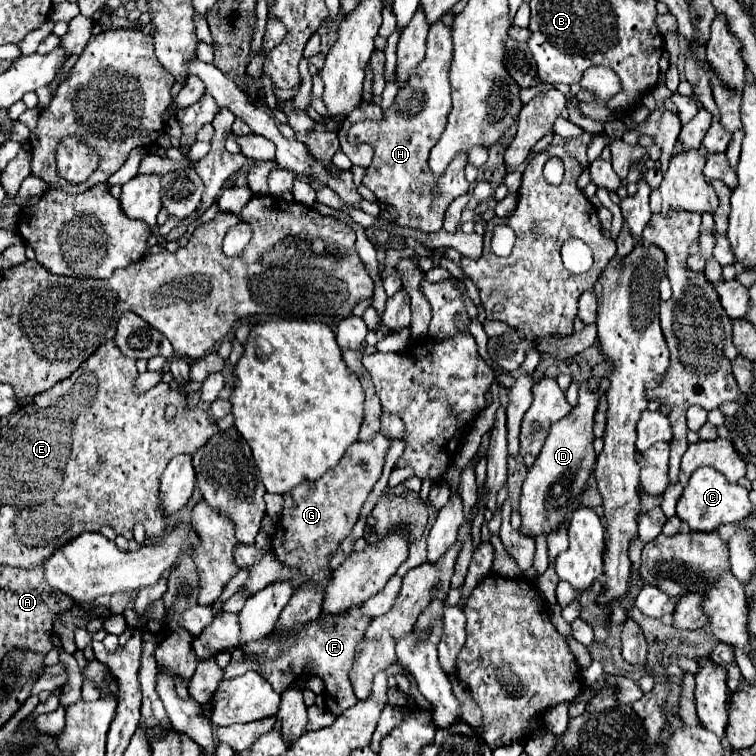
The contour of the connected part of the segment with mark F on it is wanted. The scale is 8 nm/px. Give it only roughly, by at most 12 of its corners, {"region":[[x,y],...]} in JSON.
{"region":[[321,616],[293,638],[233,650],[223,678],[247,670],[281,694],[305,664],[337,716],[357,702],[347,674],[371,618]]}

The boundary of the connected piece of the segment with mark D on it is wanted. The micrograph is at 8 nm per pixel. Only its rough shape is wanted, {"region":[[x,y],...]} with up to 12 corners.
{"region":[[599,394],[555,426],[523,482],[523,536],[555,532],[593,472]]}

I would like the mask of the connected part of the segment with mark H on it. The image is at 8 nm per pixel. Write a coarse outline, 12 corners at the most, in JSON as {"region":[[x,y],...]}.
{"region":[[435,22],[425,60],[377,122],[363,184],[395,224],[437,232],[467,194],[467,152],[443,178],[427,158],[451,112],[451,28]]}

